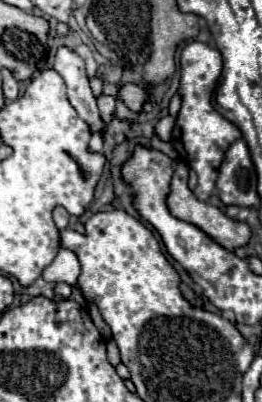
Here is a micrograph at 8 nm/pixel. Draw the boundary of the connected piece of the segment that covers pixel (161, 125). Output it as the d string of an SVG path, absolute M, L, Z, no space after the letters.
M167 115L160 119L156 123L156 135L160 137L160 139L164 139L164 141L170 141L172 138L172 131L175 125L175 118Z

